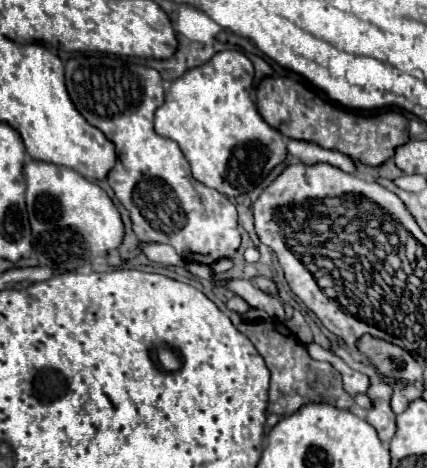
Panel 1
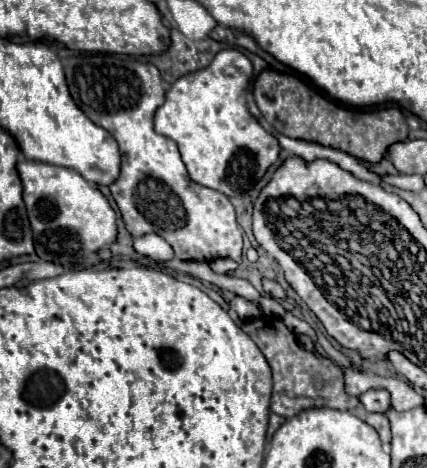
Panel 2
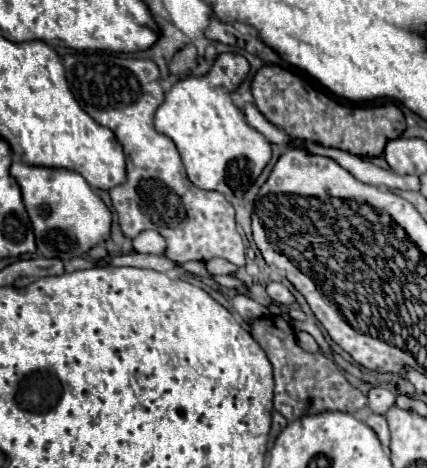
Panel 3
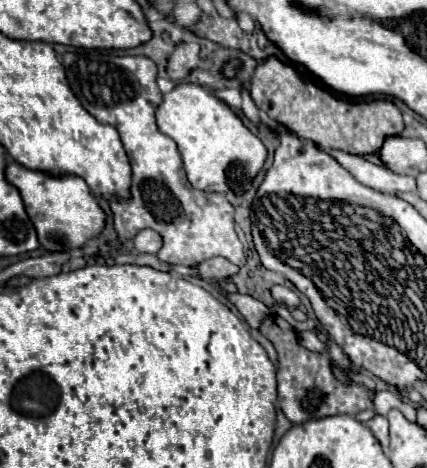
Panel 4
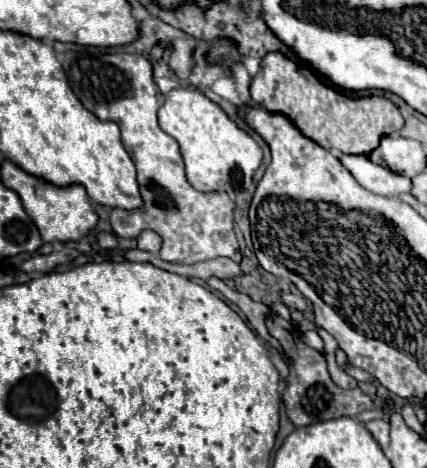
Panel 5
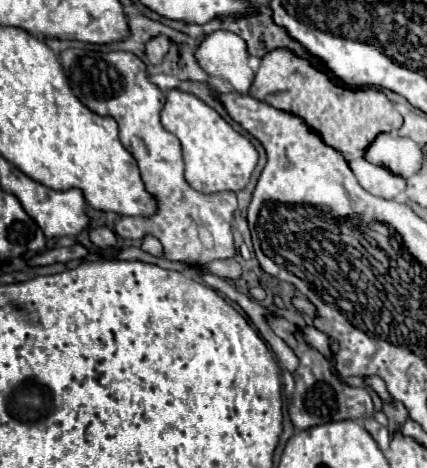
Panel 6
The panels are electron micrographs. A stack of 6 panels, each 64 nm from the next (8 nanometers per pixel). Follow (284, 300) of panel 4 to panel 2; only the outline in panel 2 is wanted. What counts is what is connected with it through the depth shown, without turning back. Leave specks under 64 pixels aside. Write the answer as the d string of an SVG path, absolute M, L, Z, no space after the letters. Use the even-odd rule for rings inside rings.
M262 280L262 284L264 284L264 292L270 298L274 298L274 300L286 300L286 290L278 282L274 282L274 280Z

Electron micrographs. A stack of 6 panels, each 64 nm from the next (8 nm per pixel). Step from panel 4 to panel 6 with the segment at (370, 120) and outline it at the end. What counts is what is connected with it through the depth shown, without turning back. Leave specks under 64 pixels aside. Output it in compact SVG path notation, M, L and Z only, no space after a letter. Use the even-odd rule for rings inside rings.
M276 48L262 58L250 94L278 110L300 116L322 136L328 146L340 150L346 160L362 158L370 142L380 132L398 130L402 126L400 112L396 112L394 104L384 96L384 92L374 88L342 86L326 72L318 70L310 60L296 56L288 48Z

